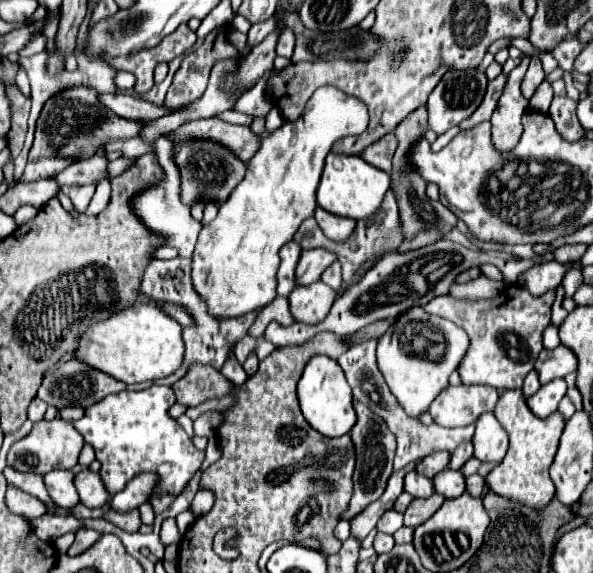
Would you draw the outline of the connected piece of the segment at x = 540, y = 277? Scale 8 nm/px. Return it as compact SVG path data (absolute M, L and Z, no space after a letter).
M557 261L543 263L543 265L537 265L529 271L525 271L519 277L519 283L525 285L531 295L543 295L547 289L555 289L561 283L566 271L567 269L561 267Z

